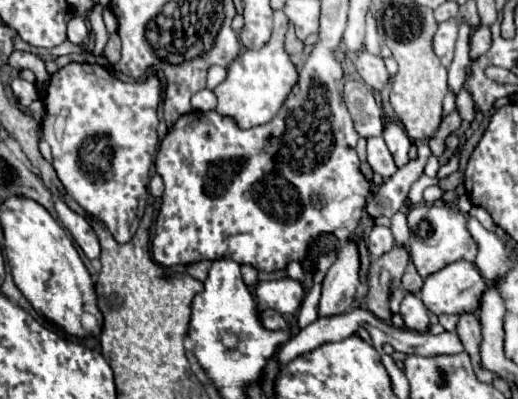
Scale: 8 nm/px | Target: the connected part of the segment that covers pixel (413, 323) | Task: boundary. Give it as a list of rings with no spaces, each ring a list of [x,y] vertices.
[[[406,292],[404,300],[400,302],[400,314],[406,322],[406,328],[416,330],[416,332],[426,332],[428,330],[428,324],[430,324],[428,310],[416,294]]]

